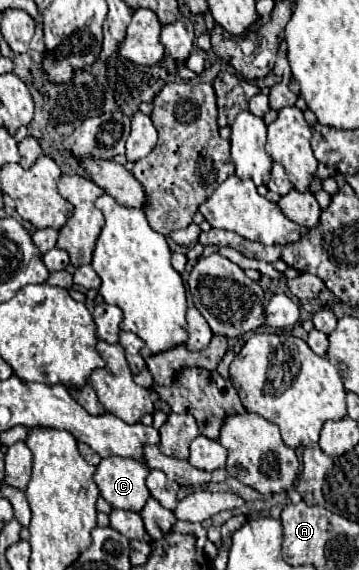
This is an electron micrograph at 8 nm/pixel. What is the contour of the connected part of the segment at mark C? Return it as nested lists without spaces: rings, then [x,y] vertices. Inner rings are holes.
[[[107,457],[101,459],[95,471],[95,483],[103,499],[113,509],[125,509],[139,513],[149,499],[145,479],[149,475],[147,465],[131,457]]]

